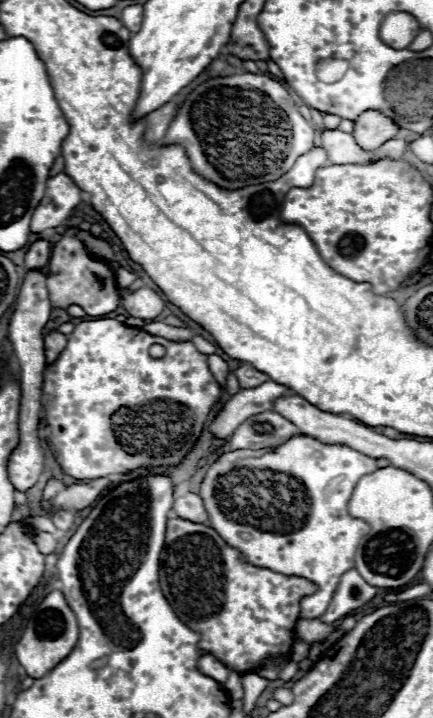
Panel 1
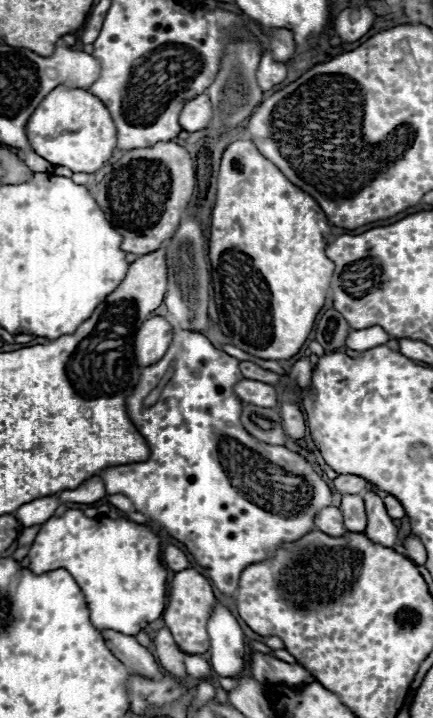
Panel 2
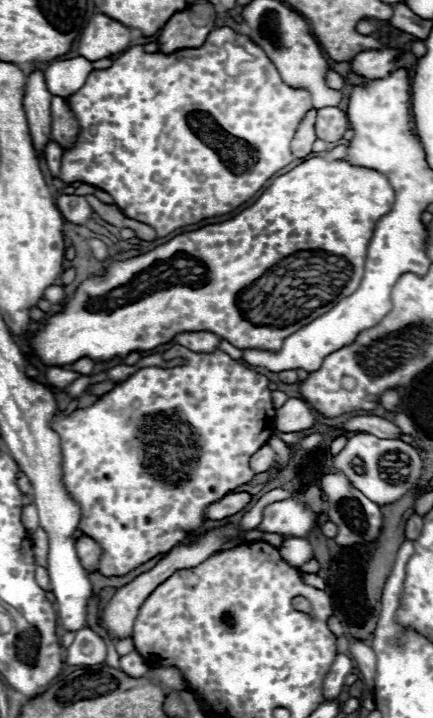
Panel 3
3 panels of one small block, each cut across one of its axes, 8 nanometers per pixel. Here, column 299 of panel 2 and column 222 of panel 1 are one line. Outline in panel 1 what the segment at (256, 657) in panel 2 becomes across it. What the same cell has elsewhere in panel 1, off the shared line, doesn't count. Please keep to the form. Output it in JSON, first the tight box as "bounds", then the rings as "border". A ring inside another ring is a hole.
{"bounds":[198,654,228,684],"border":[[[204,654],[200,660],[198,660],[198,670],[210,678],[214,678],[216,682],[224,684],[228,680],[228,672],[226,672],[226,666],[222,662],[218,662],[212,654]]]}

